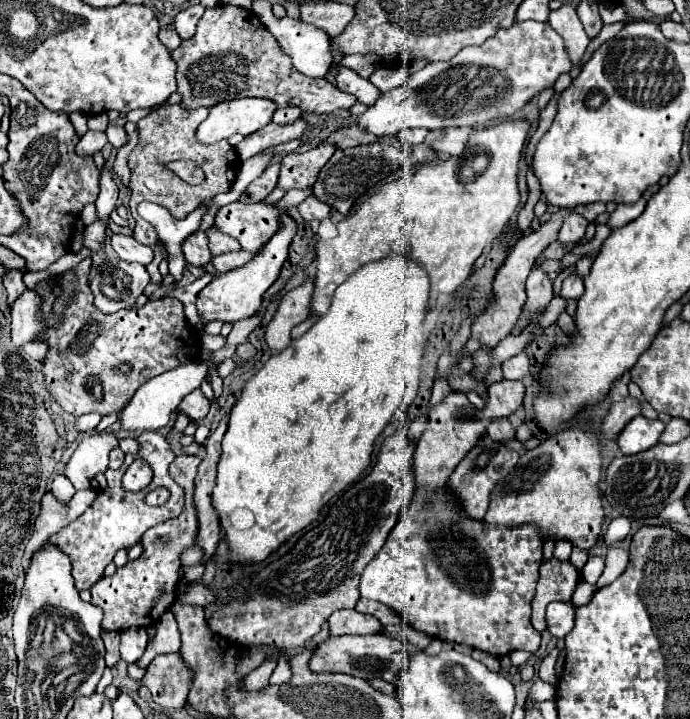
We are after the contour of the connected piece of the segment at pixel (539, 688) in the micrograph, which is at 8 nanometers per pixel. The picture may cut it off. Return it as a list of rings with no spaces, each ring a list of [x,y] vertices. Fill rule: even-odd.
[[[542,679],[534,681],[532,687],[530,687],[530,695],[534,701],[546,701],[546,699],[554,699],[554,693],[556,689],[550,685],[550,683],[544,683]]]

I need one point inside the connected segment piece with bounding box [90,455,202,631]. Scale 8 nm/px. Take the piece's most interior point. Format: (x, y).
(138, 593)

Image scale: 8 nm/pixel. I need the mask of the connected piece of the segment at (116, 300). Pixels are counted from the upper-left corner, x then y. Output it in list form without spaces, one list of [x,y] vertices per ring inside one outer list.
[[[108,259],[98,265],[96,275],[90,279],[94,305],[102,313],[116,313],[128,309],[142,295],[150,277],[144,265],[126,263],[122,259]]]

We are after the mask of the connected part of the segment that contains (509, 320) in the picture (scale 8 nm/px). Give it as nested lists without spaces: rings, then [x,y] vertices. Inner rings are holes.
[[[590,203],[590,205],[572,207],[572,209],[560,209],[560,211],[552,213],[552,217],[550,217],[538,231],[522,237],[522,239],[516,243],[516,247],[512,249],[510,257],[506,259],[506,265],[498,271],[498,275],[496,275],[496,279],[494,279],[494,299],[490,301],[490,305],[486,307],[486,311],[474,319],[474,323],[472,323],[472,337],[474,337],[474,339],[480,339],[480,341],[484,343],[484,347],[496,347],[496,345],[510,333],[510,329],[514,327],[514,323],[516,323],[516,319],[518,319],[518,313],[520,313],[520,309],[522,309],[522,305],[524,305],[524,299],[526,299],[526,297],[524,297],[524,295],[526,295],[524,283],[526,283],[526,277],[528,277],[534,261],[538,259],[538,255],[540,255],[552,241],[556,241],[558,231],[560,231],[564,219],[566,219],[570,213],[578,213],[578,215],[582,215],[584,219],[594,221],[594,219],[596,219],[600,213],[604,213],[604,211],[606,211],[606,203]]]

